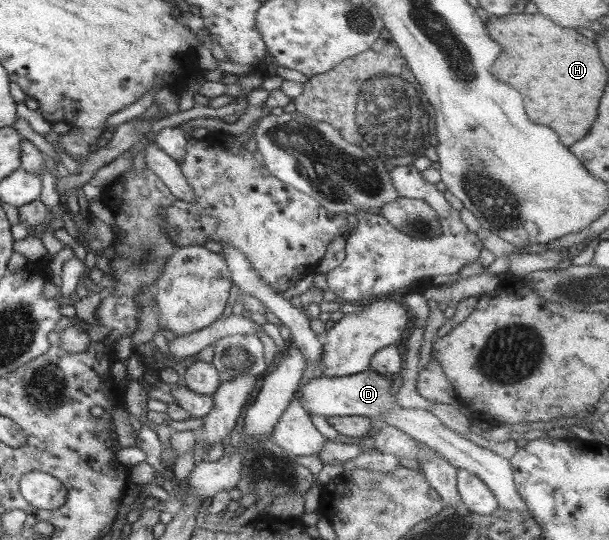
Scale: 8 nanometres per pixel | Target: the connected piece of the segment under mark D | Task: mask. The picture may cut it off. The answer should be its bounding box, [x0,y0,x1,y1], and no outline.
[295,370,530,516]

